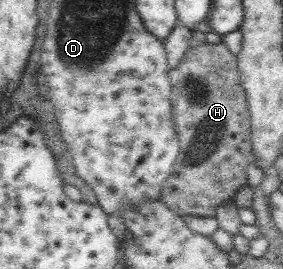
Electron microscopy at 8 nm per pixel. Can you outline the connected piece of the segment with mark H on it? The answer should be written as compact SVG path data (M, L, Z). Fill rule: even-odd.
M204 42L189 48L177 68L171 69L172 86L171 116L180 142L180 152L173 164L173 173L161 189L161 200L175 213L213 217L216 209L234 199L236 193L250 184L247 169L254 160L251 141L251 120L248 112L246 90L238 75L238 58L227 49L224 42L209 44Z

